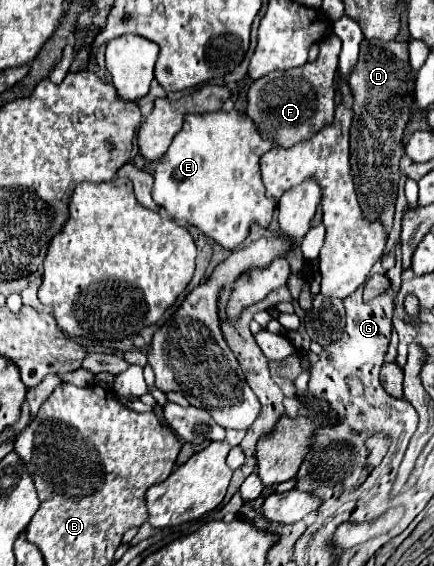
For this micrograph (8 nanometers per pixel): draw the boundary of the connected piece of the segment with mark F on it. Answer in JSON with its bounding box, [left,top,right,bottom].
[247,35,339,147]

